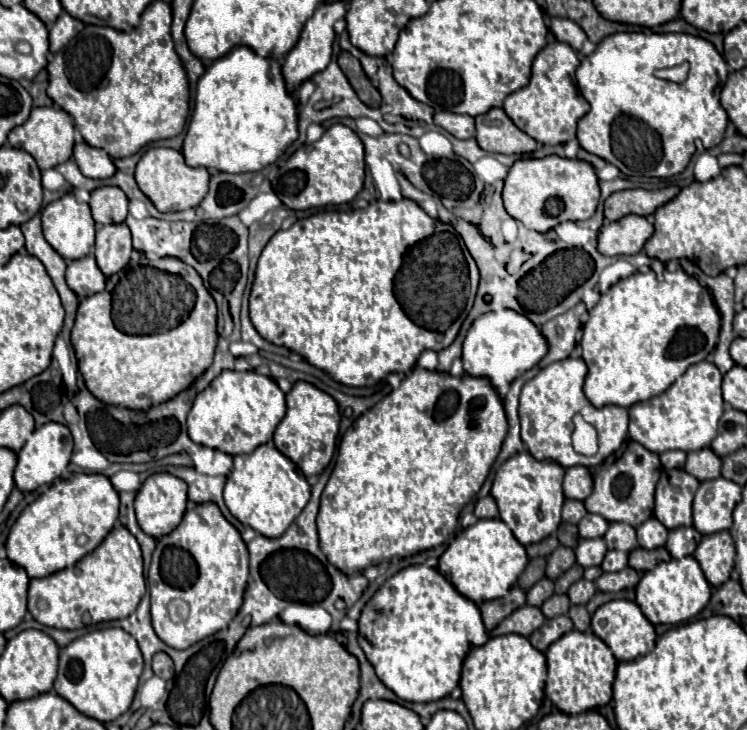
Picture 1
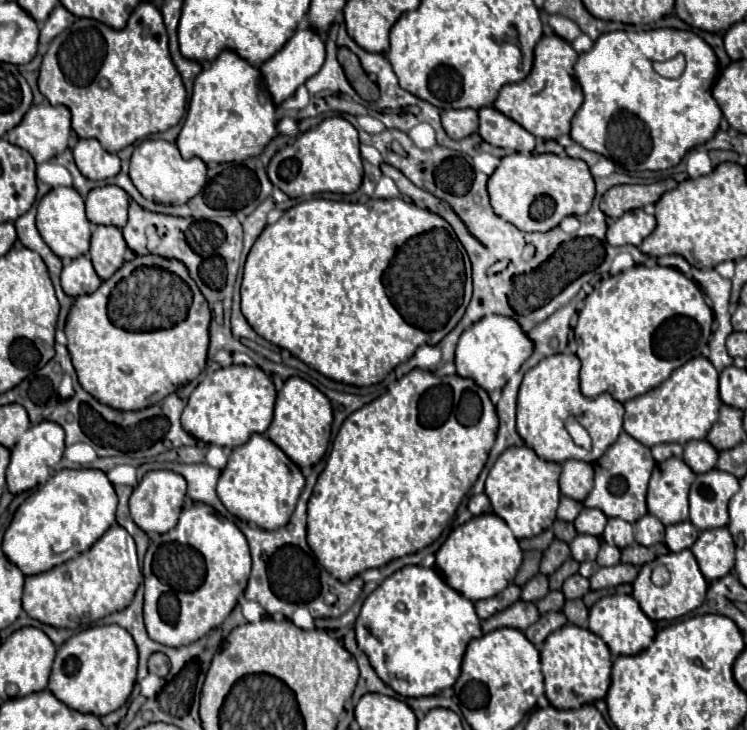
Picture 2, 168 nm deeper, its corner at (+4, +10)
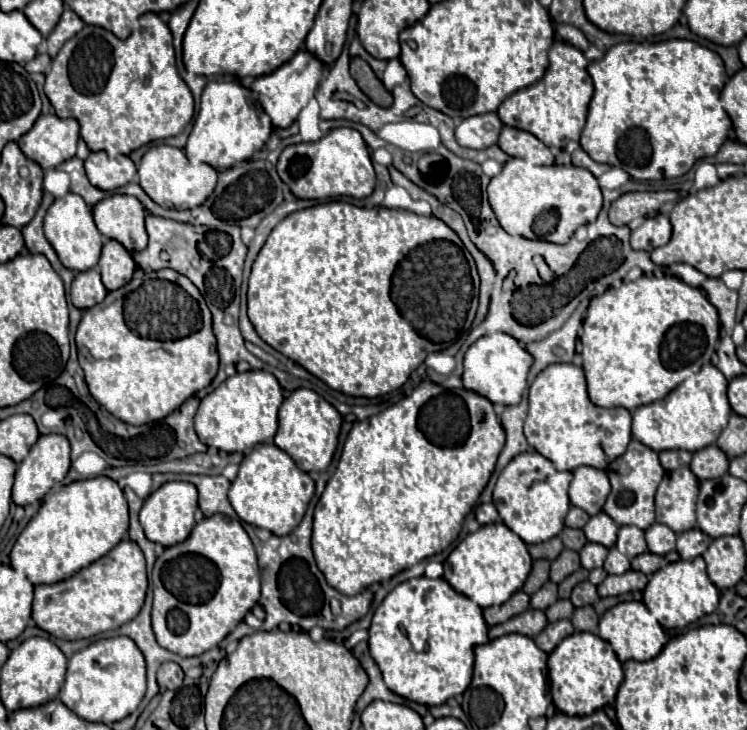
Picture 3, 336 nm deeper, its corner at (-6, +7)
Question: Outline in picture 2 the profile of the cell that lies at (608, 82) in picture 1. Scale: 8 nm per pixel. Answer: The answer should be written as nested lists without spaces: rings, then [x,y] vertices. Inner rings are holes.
[[[618,30],[602,34],[594,46],[578,56],[574,66],[576,78],[584,92],[584,102],[578,108],[572,120],[572,140],[584,146],[586,150],[598,152],[612,160],[616,166],[628,172],[642,172],[642,170],[668,170],[676,166],[684,152],[694,146],[708,142],[722,120],[722,110],[712,98],[712,86],[718,78],[718,58],[714,50],[694,32],[688,30]],[[678,54],[686,58],[686,70],[680,78],[668,80],[654,72],[652,64],[670,60]]]

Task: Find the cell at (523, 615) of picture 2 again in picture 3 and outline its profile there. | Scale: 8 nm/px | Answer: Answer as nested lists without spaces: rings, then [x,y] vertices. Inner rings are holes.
[[[528,609],[526,613],[520,613],[518,617],[512,617],[510,621],[504,621],[504,623],[500,623],[500,625],[490,627],[488,635],[490,635],[490,639],[496,639],[496,637],[506,635],[506,633],[522,633],[522,635],[526,635],[526,637],[534,637],[534,635],[538,635],[546,625],[548,625],[548,619],[546,619],[544,611]]]

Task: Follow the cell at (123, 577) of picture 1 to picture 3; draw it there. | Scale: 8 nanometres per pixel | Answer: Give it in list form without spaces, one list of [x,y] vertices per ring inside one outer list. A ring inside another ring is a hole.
[[[122,539],[108,553],[108,559],[112,563],[90,563],[64,581],[36,585],[32,603],[32,619],[36,625],[58,639],[74,641],[118,629],[126,621],[134,619],[144,605],[148,589],[144,553],[132,539]]]

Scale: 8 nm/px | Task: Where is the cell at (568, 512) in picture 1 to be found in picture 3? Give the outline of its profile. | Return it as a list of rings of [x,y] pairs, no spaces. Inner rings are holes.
[[[570,507],[568,515],[566,515],[566,525],[568,525],[568,527],[584,527],[588,519],[590,519],[590,515],[588,515],[584,509],[580,509],[580,507]]]

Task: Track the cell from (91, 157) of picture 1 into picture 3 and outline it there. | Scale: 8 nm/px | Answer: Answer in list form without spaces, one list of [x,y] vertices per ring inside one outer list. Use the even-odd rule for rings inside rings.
[[[92,151],[84,167],[90,183],[104,191],[112,191],[136,179],[136,165],[126,155],[112,159],[106,151]]]

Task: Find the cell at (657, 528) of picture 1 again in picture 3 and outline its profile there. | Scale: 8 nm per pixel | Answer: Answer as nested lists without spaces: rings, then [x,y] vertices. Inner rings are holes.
[[[654,523],[650,529],[646,529],[646,541],[648,541],[648,551],[656,555],[664,555],[674,549],[676,535],[668,525]]]

